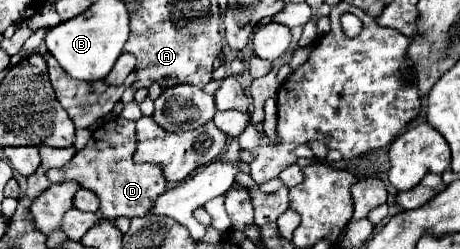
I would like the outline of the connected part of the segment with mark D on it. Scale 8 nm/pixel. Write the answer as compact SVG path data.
M117 116L115 128L113 130L97 130L93 132L91 140L85 144L83 150L79 150L71 162L67 162L61 168L47 170L47 178L51 182L65 182L65 180L75 180L81 188L87 188L97 194L99 198L99 212L105 218L135 218L135 216L145 216L149 208L153 206L155 198L167 190L167 180L161 172L161 166L157 164L147 164L147 166L137 166L133 162L133 154L137 148L137 138L135 138L135 122L125 120Z

